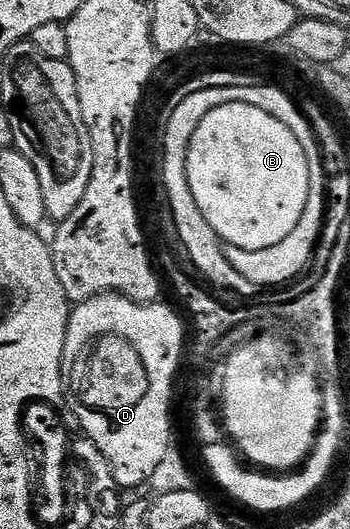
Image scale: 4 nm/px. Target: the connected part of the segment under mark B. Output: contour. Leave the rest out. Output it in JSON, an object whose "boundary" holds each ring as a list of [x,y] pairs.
{"boundary":[[[225,104],[221,108],[213,108],[213,112],[209,112],[205,120],[201,120],[187,153],[187,175],[189,176],[189,188],[193,188],[193,200],[197,200],[197,208],[201,208],[201,216],[209,220],[209,228],[213,228],[215,235],[227,246],[236,246],[246,250],[264,250],[273,248],[273,244],[281,244],[281,240],[285,240],[285,236],[289,236],[289,232],[297,228],[297,220],[301,220],[301,212],[305,212],[305,204],[309,200],[309,188],[311,187],[309,164],[305,160],[305,152],[301,152],[301,144],[297,144],[297,136],[293,136],[293,132],[289,132],[289,128],[281,124],[281,120],[249,104]]]}

